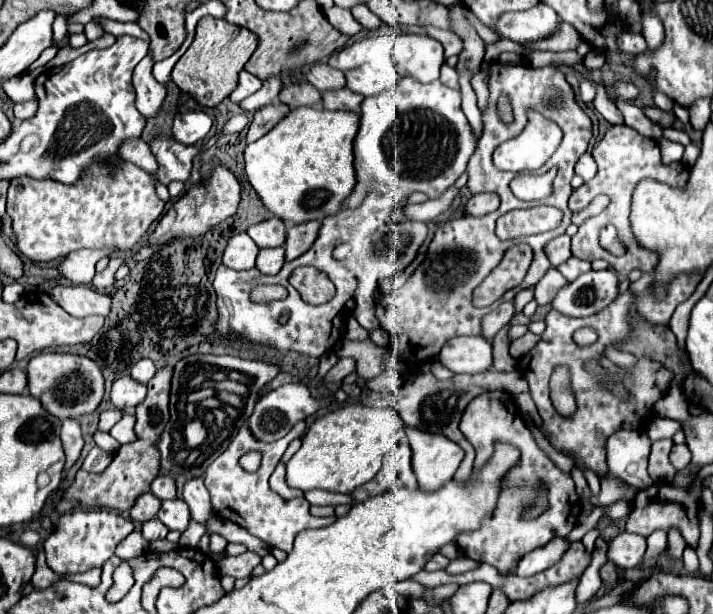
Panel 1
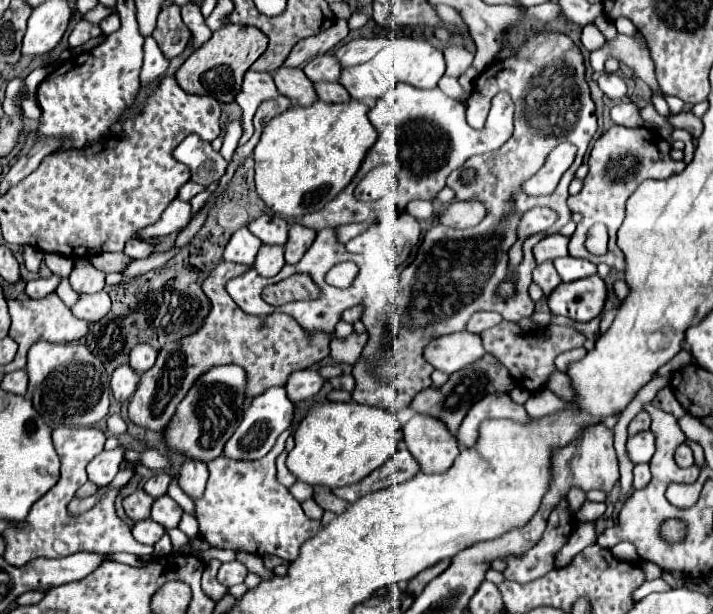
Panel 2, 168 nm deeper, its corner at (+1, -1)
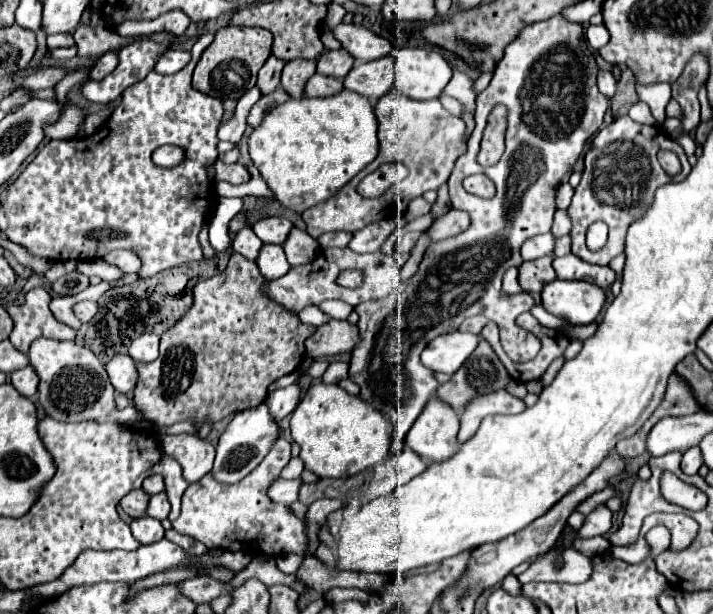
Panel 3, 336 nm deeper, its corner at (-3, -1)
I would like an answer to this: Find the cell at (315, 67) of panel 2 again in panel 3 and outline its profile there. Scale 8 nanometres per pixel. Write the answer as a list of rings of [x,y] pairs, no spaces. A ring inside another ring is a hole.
[[[339,48],[339,50],[325,50],[317,58],[317,72],[323,76],[333,76],[333,78],[345,78],[345,74],[353,68],[355,58]]]

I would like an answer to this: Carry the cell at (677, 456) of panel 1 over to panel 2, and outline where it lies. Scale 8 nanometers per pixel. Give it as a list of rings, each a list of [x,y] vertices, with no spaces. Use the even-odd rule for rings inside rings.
[[[681,444],[681,446],[677,448],[677,452],[675,452],[675,462],[677,462],[681,468],[691,466],[691,464],[693,464],[693,452],[691,452],[691,448],[685,446],[685,444]]]

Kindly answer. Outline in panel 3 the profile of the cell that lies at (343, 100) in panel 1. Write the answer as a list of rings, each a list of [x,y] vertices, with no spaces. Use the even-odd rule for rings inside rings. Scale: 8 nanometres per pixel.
[[[313,74],[305,84],[305,96],[333,96],[343,90],[343,82],[339,78],[329,78],[321,74]]]

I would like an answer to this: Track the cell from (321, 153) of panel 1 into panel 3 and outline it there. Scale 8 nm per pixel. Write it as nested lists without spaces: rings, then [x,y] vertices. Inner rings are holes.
[[[341,90],[327,98],[297,98],[275,106],[247,140],[249,156],[277,200],[303,212],[331,198],[377,156],[377,118],[369,98]]]

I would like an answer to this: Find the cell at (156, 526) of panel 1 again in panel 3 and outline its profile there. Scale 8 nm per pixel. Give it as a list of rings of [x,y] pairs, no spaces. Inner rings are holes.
[[[141,516],[141,518],[131,522],[131,532],[141,544],[153,544],[153,542],[163,538],[165,530],[163,530],[159,520],[149,518],[149,516]]]

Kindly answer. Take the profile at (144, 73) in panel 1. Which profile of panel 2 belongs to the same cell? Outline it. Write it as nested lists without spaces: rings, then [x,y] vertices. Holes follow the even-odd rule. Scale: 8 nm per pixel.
[[[147,36],[145,38],[145,62],[143,62],[141,76],[139,76],[141,86],[149,86],[157,76],[165,72],[167,66],[169,66],[169,60],[163,56],[157,42],[151,36]]]

